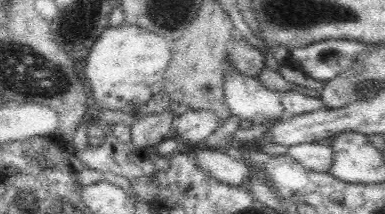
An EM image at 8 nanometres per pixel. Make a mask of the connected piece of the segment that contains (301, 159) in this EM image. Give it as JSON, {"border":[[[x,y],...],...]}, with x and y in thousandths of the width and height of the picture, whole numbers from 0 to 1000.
{"border":[[[795,664],[756,678],[743,720],[764,738],[784,780],[813,804],[847,808],[855,799],[868,710],[855,678],[831,673],[831,664]]]}

